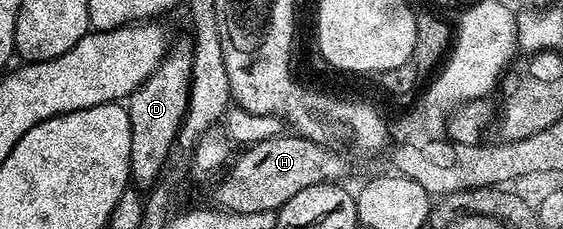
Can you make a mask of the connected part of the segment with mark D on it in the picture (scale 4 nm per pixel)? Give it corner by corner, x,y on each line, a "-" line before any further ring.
173,42
164,60
154,73
126,100
130,117
130,153
132,154
132,179
135,182
155,184
160,179
168,154
174,150
180,126
187,113
188,93
191,85
192,43

